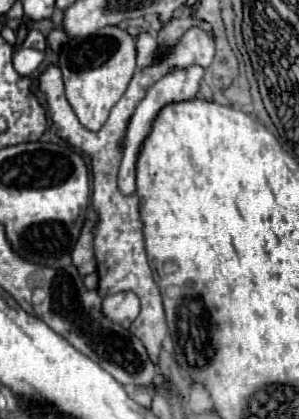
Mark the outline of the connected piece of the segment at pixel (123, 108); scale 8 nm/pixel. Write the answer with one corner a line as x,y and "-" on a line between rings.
192,27
176,45
176,49
170,55
164,55
158,59
156,65
144,69
144,71
136,71
126,93
122,95
122,99
116,103
116,107
110,111
108,121
104,123
104,127
98,133
88,131
86,127
80,125
76,113
72,111
70,103
66,101
64,95
64,85
62,85
62,75
58,67
48,67
42,75
40,75
40,89
46,93
48,99
48,107
52,113
52,121
58,129
58,135
68,141
70,145
82,149
84,153
90,155
92,159
92,173
94,173
94,193
92,193
92,203
94,209
100,213
100,221
98,227
94,231
94,241
96,241
96,261
98,261
98,277
100,277
100,285
98,285
98,293
100,295
112,295
118,291
134,291
142,303
142,311
140,315
134,319
134,323
130,325
130,331
144,343
144,347
150,353
150,359
156,363
158,361
158,353
162,349
162,341
168,333
168,325
166,325
166,317
164,317
164,307
162,307
162,297
158,291
158,285
154,283
152,277
152,269
148,265
148,257
146,257
146,249
144,249
144,223
140,223
140,207
138,207
138,197
136,195
122,195
116,187
116,175
118,175
118,167
120,167
120,159
122,159
122,151
120,151
120,139
126,133
128,121
138,105
138,101
144,97
144,91
158,81
162,75
166,75
168,71
172,71
174,67
190,67
190,65
200,65
200,67
208,67
212,63
214,57
214,41
212,37
200,29
200,27

